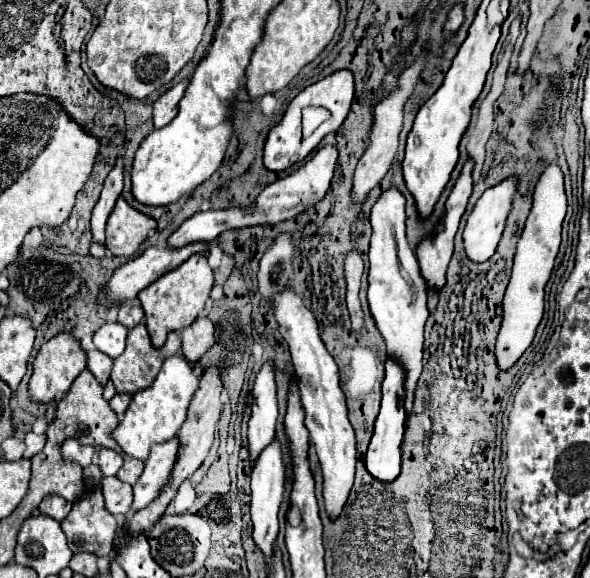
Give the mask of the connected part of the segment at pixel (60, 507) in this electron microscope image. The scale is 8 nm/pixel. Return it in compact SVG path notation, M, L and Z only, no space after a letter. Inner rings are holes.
M46 496L46 500L42 500L42 504L38 508L42 514L46 514L54 520L62 520L72 510L72 504L68 500L62 500L62 496Z

